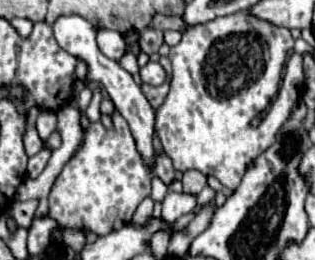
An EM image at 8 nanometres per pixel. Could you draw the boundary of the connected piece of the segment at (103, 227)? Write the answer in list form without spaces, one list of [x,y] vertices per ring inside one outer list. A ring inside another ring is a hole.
[[[114,113],[112,117],[114,129],[104,129],[104,125],[90,123],[90,127],[84,131],[84,145],[80,151],[70,159],[62,169],[62,173],[57,177],[50,195],[48,195],[48,217],[52,217],[58,227],[62,229],[78,229],[82,233],[96,233],[98,237],[108,235],[112,229],[118,229],[126,223],[132,221],[132,215],[136,213],[136,207],[144,201],[144,197],[150,195],[150,183],[152,179],[159,178],[167,186],[174,181],[174,167],[170,163],[170,157],[166,153],[156,153],[154,155],[154,165],[148,165],[140,151],[136,149],[134,137],[130,135],[128,123],[122,119],[120,113]]]

